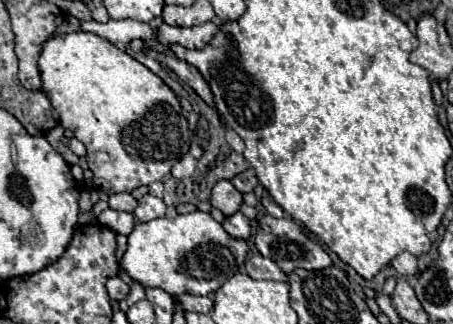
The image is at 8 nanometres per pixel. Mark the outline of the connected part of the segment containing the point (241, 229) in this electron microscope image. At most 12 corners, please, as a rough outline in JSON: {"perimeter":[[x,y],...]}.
{"perimeter":[[234,212],[222,226],[234,238],[250,238],[250,222]]}

